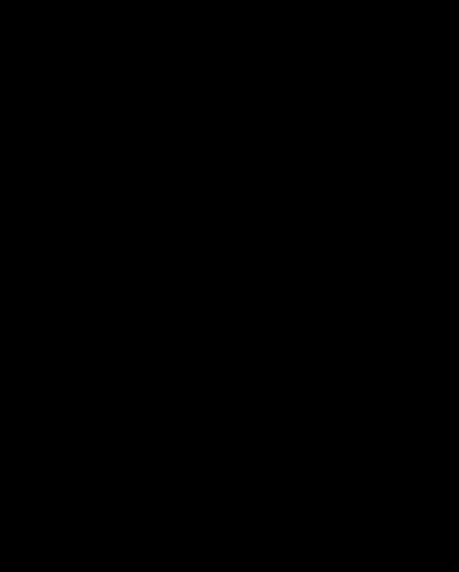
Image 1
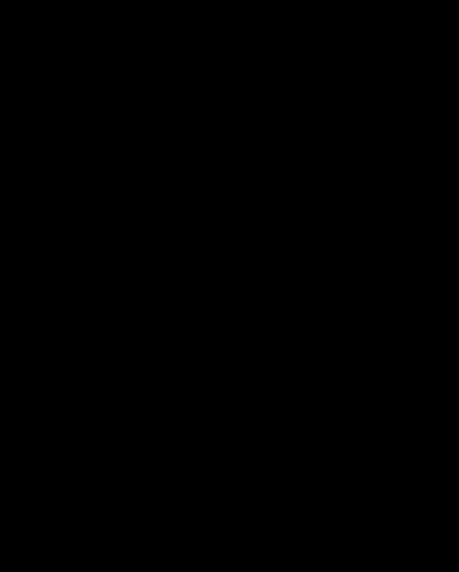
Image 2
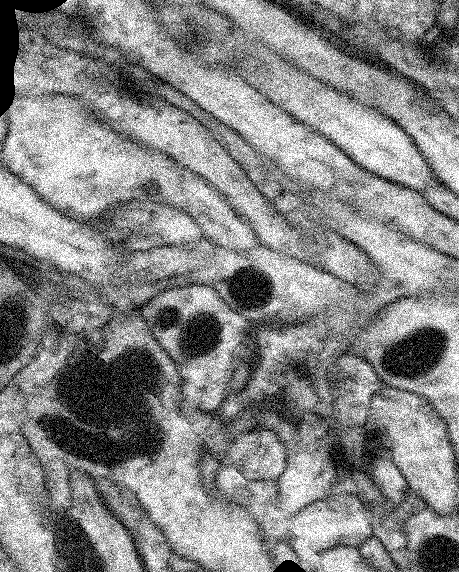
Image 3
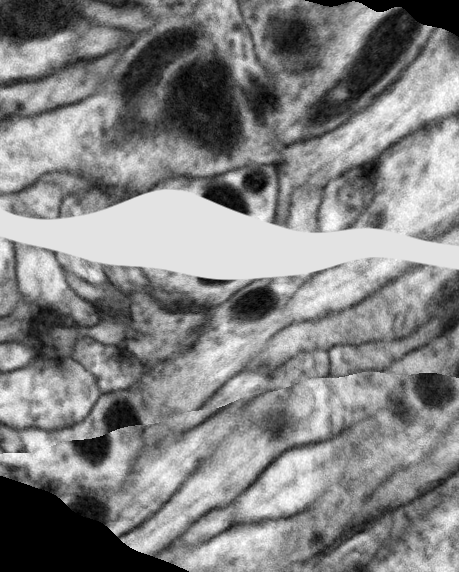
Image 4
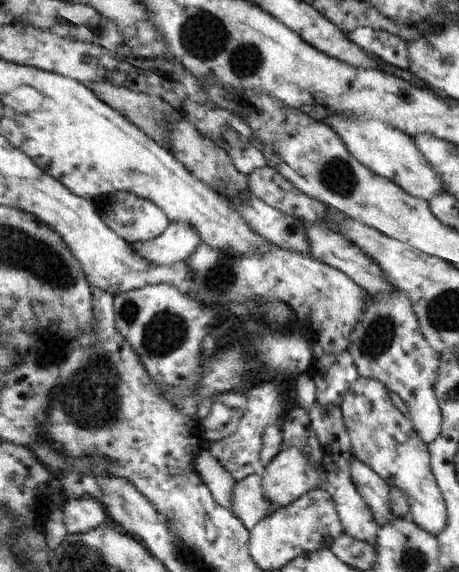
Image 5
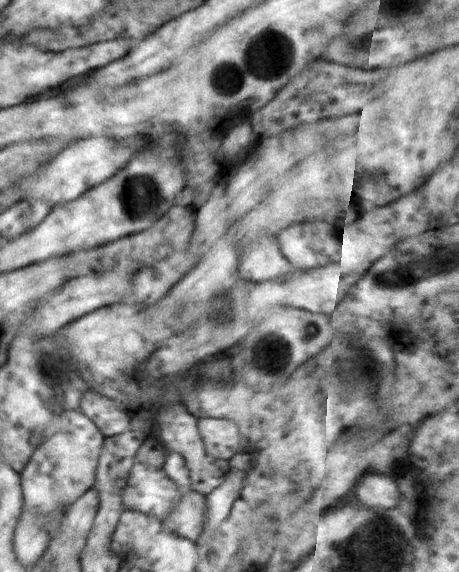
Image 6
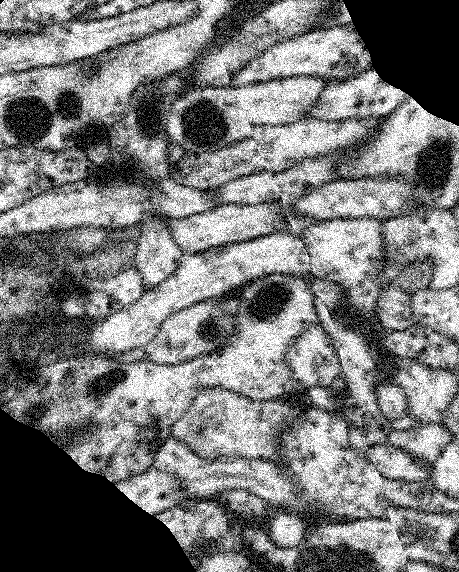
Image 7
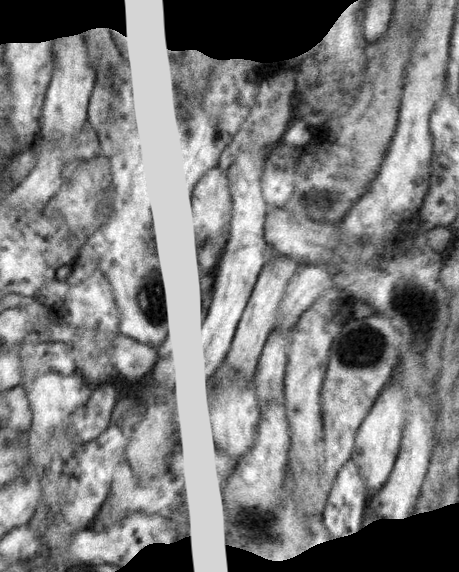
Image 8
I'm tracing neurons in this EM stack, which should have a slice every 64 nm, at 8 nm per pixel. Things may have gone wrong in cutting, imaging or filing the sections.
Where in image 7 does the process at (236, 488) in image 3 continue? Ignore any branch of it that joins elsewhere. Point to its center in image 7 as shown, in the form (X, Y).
(426, 444)

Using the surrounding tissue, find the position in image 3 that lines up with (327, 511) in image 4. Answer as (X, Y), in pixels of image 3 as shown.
(384, 102)

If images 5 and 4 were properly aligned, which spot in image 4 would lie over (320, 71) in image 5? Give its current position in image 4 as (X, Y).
(370, 468)

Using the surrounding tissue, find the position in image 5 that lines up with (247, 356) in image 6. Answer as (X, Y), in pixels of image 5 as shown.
(184, 331)

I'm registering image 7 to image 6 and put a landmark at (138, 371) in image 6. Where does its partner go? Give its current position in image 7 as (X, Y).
(333, 286)

